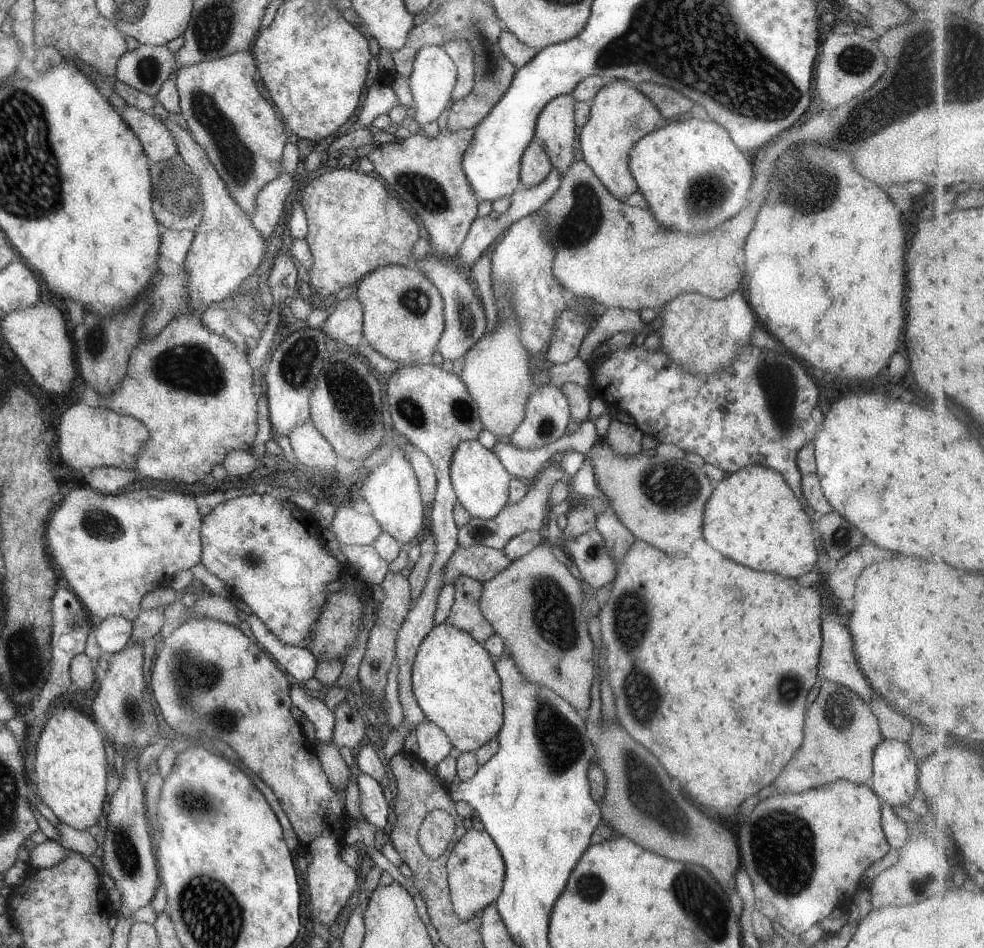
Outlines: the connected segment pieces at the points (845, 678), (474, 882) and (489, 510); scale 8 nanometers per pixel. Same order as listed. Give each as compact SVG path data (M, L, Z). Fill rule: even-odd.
M826 613L822 617L822 641L817 663L818 676L822 680L849 688L868 704L873 690L856 663L853 642L847 627L840 624L840 619L835 622L836 617L834 613Z
M470 829L461 835L446 861L448 892L453 912L460 921L469 920L501 894L504 862L487 832Z
M477 439L465 440L457 444L451 456L449 478L459 504L473 518L489 520L507 502L509 473L501 466L501 462L497 460L493 451L483 448Z

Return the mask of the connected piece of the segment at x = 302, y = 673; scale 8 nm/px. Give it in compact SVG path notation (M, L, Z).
M247 615L246 623L249 625L252 635L255 637L258 646L269 653L269 656L277 662L277 666L287 672L293 680L305 683L315 672L317 661L313 654L305 648L297 648L291 644L279 642L271 632L263 626L257 616Z

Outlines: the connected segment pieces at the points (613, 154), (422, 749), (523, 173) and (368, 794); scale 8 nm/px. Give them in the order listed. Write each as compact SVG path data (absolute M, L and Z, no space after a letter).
M613 79L593 96L588 120L577 129L576 146L581 148L583 162L605 186L607 192L617 199L625 198L637 185L628 167L628 152L635 142L662 123L655 105L636 88L625 85L623 79Z
M428 719L415 726L415 738L417 742L415 757L427 770L441 762L452 747L449 738Z
M532 140L523 151L520 160L520 187L535 188L549 174L552 165L541 145Z
M360 773L356 784L359 794L359 812L363 820L371 827L383 828L387 824L385 818L389 810L379 782L365 773Z

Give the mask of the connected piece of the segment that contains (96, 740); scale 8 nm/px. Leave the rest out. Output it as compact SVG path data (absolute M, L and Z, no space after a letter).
M70 706L53 709L36 740L32 775L35 793L60 823L79 832L97 824L106 802L103 741L95 721Z

